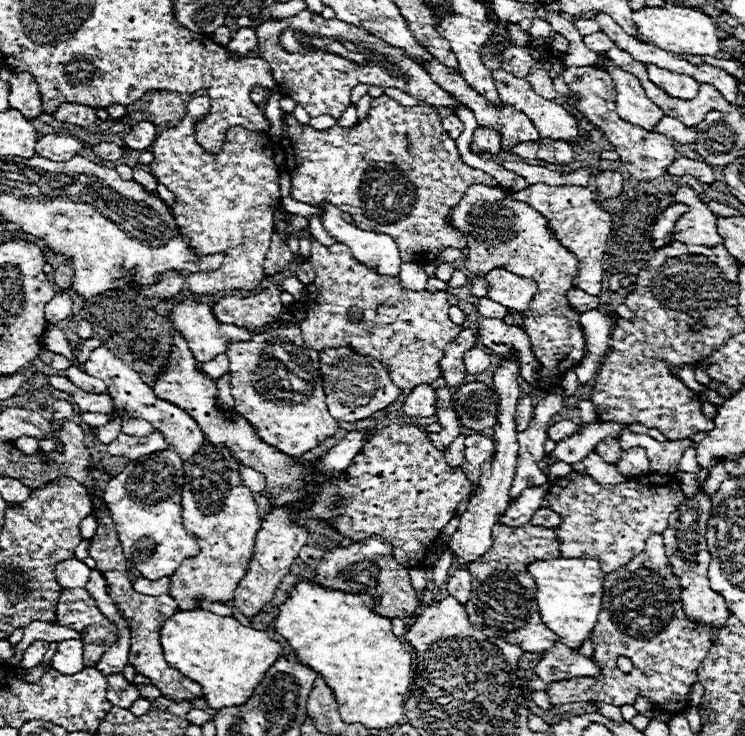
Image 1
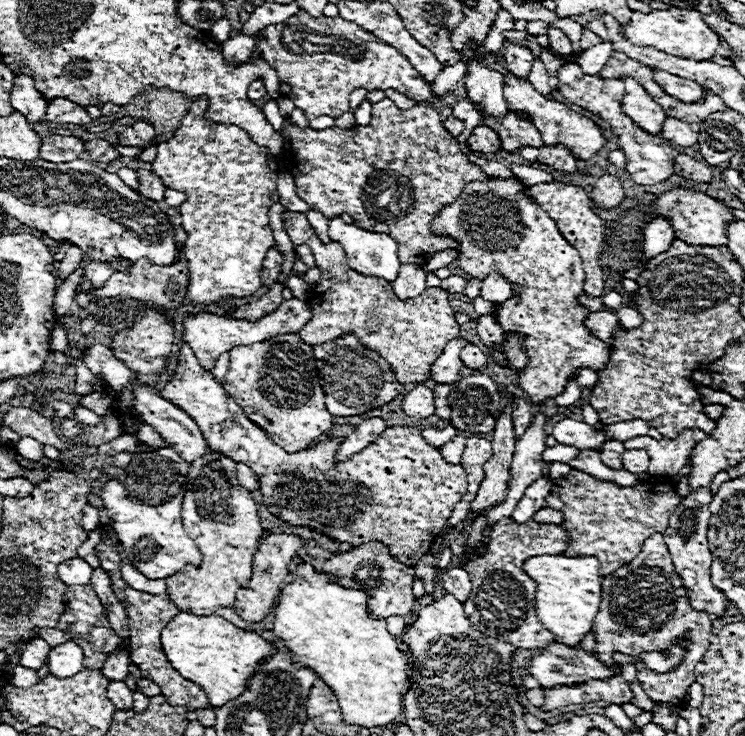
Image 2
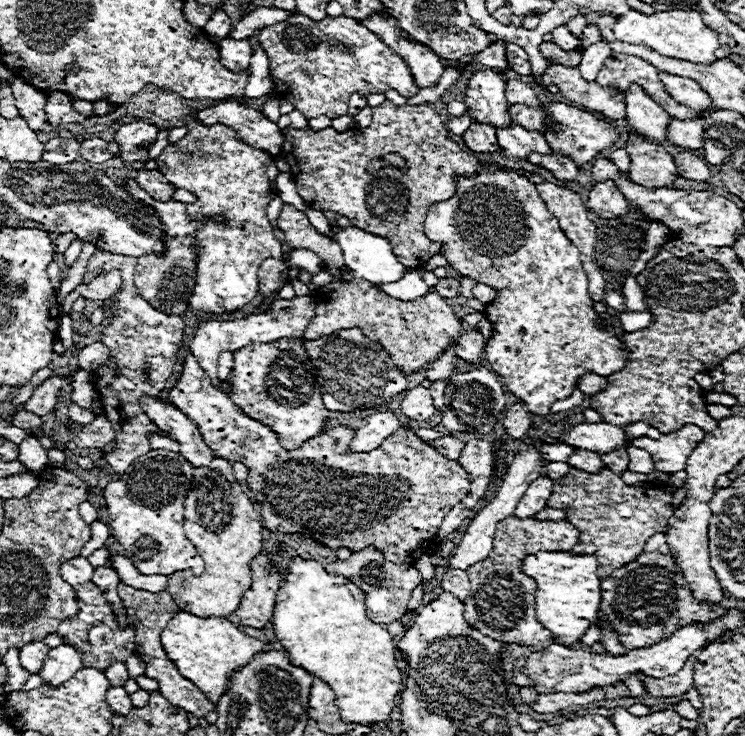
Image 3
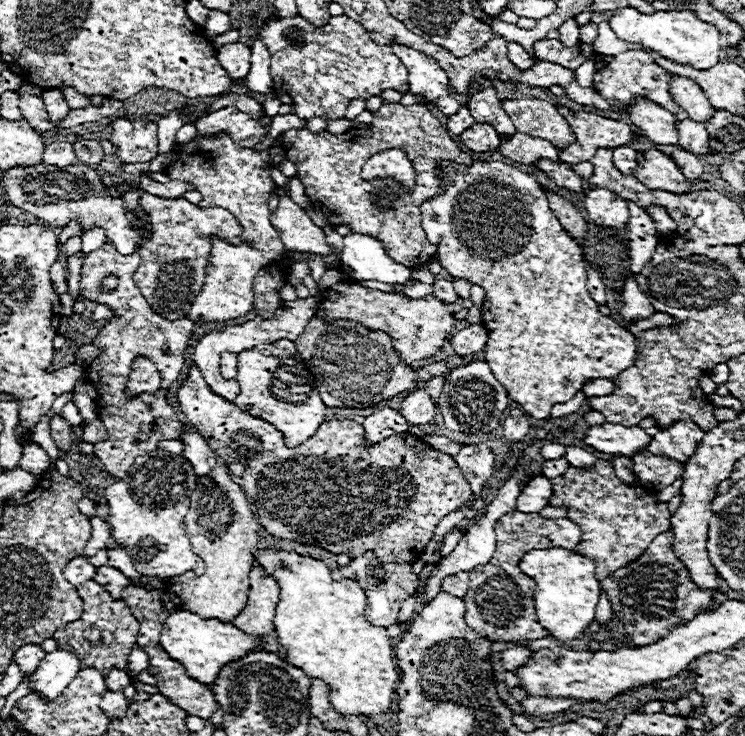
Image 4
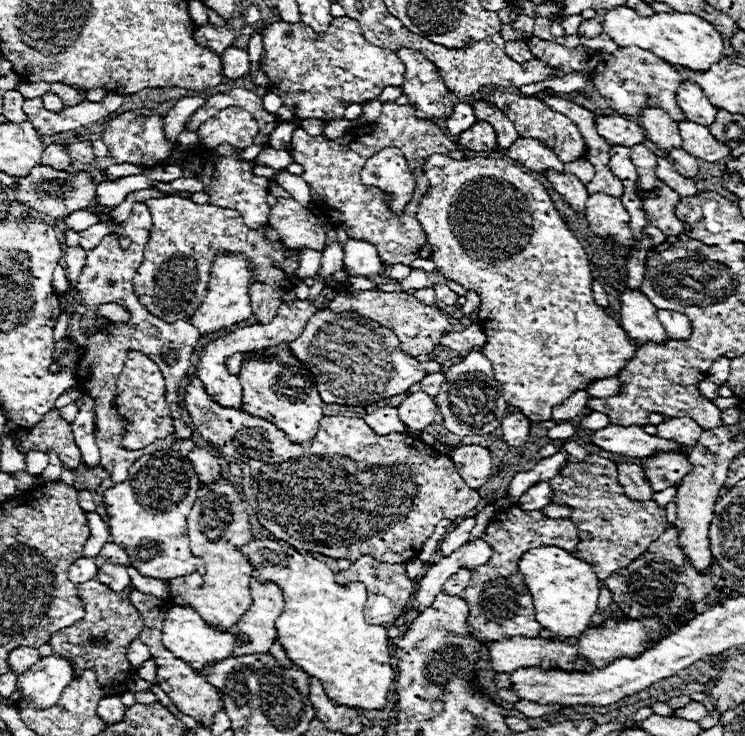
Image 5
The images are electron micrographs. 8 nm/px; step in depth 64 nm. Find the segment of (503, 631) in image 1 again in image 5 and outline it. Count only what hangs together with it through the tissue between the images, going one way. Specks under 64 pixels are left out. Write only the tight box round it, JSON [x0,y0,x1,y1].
[460,506,578,642]

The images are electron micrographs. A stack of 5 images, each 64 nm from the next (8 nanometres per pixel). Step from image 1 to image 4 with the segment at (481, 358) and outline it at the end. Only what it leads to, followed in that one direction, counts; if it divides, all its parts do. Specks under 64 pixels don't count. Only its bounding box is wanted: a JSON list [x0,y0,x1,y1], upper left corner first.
[450,324,488,358]

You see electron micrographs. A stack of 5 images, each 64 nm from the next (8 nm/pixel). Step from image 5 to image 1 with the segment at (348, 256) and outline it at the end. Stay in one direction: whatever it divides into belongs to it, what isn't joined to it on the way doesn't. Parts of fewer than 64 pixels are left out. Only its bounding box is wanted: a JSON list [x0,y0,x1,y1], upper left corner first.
[280,172,402,276]

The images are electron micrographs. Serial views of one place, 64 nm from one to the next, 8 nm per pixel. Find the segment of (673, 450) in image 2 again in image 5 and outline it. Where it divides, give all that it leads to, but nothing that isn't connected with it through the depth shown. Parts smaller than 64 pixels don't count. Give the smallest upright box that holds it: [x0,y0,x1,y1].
[656,418,704,448]

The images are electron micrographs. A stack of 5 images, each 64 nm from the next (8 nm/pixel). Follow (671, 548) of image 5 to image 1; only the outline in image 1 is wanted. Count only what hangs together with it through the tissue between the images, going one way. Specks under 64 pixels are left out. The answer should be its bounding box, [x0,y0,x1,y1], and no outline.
[546,536,712,714]

